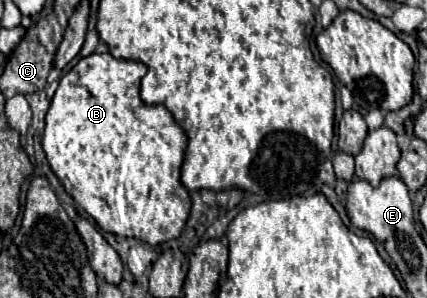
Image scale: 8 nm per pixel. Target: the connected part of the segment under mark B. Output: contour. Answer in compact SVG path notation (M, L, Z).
M93 52L81 58L61 78L51 98L41 146L65 190L105 232L157 246L177 238L189 218L191 198L179 182L187 138L165 106L147 106L139 98L139 82L145 72L143 62L121 60L109 52Z

